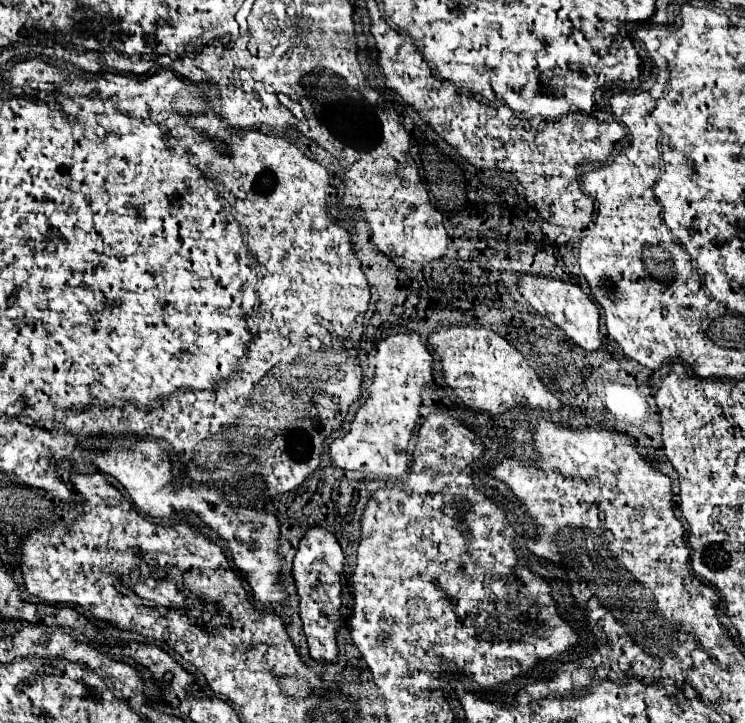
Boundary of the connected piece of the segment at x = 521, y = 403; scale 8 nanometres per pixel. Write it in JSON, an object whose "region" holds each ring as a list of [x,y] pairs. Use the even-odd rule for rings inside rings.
{"region":[[[439,327],[429,337],[429,345],[435,357],[443,363],[443,375],[447,385],[469,409],[497,413],[497,415],[515,407],[533,407],[533,409],[543,409],[549,413],[563,409],[563,403],[555,397],[555,393],[545,385],[545,381],[533,371],[529,363],[523,363],[523,365],[513,363],[515,359],[525,361],[521,351],[491,329]],[[447,343],[453,343],[453,345],[447,349]]]}

